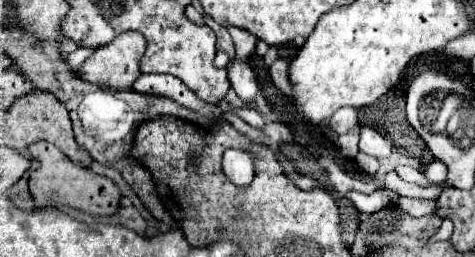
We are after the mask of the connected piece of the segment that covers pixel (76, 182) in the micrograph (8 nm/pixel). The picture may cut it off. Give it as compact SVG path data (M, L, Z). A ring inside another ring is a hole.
M45 140L31 144L27 150L37 160L37 168L29 176L29 190L35 198L35 206L45 206L45 204L73 206L89 214L107 214L107 216L117 212L121 202L121 190L113 180L71 162L63 152L59 152L53 144Z

